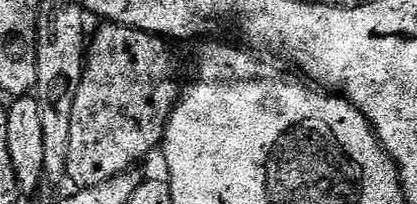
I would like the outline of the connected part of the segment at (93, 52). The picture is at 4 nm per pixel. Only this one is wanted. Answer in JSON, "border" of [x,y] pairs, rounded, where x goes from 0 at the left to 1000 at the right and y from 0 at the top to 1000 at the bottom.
{"border":[[[271,113],[237,118],[235,167],[223,167],[211,221],[206,270],[206,343],[197,353],[197,402],[192,446],[182,446],[182,505],[173,520],[173,681],[163,681],[163,779],[158,784],[158,868],[177,882],[180,912],[199,917],[269,877],[307,833],[319,833],[331,809],[329,789],[341,789],[360,745],[376,735],[388,706],[388,676],[398,662],[398,613],[408,598],[408,569],[427,505],[432,471],[432,417],[417,402],[417,299],[408,284],[408,240],[391,186],[350,162],[341,142],[319,142],[305,123],[278,123]]]}

